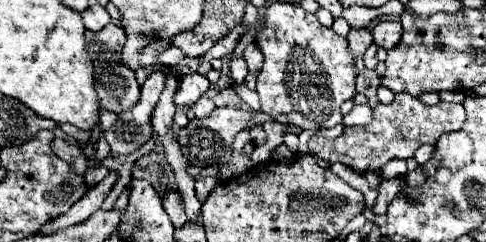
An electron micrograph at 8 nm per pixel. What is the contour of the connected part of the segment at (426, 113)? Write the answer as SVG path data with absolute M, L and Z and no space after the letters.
M396 93L394 101L390 105L378 103L372 109L372 121L368 125L346 127L344 133L336 139L310 137L308 147L318 159L324 159L328 163L340 161L340 163L344 163L352 169L358 169L358 171L382 169L392 159L412 157L414 151L424 143L436 145L436 141L442 133L460 129L464 119L466 119L466 113L464 113L462 105L440 101L438 105L428 107L408 93Z

